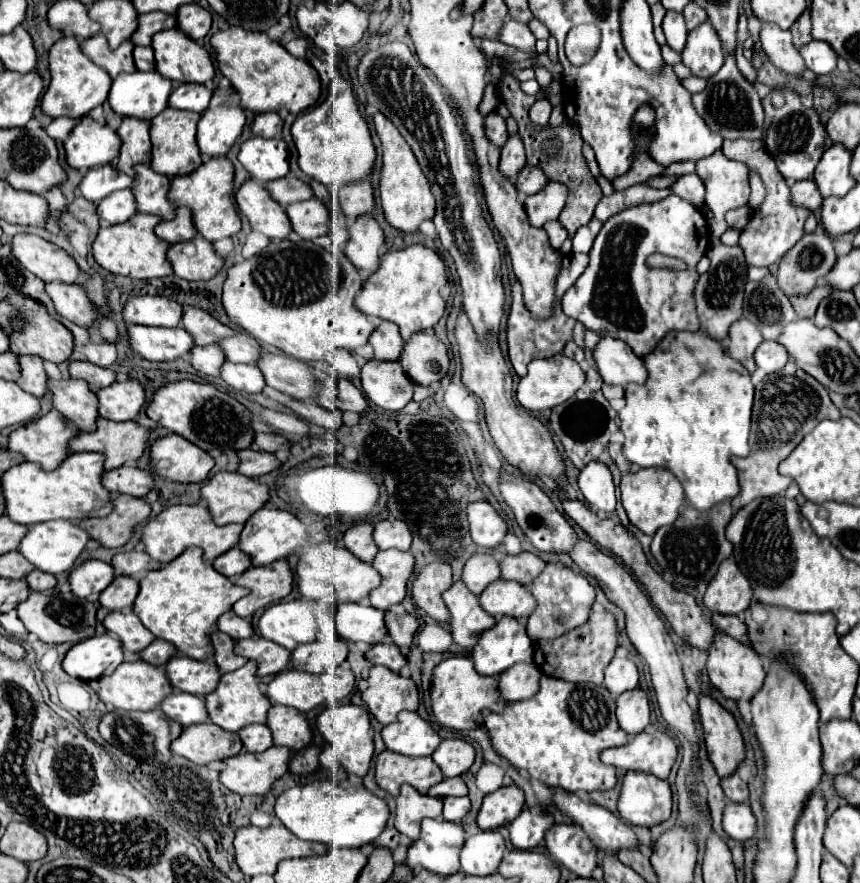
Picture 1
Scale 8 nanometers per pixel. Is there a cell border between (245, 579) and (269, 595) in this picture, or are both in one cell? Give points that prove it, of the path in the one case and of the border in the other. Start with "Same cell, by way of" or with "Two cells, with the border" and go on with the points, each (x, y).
Same cell, by way of (257, 587)

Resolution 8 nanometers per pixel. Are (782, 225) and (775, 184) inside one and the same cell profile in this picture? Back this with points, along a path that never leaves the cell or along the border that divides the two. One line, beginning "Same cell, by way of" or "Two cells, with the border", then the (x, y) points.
Same cell, by way of (775, 197)

